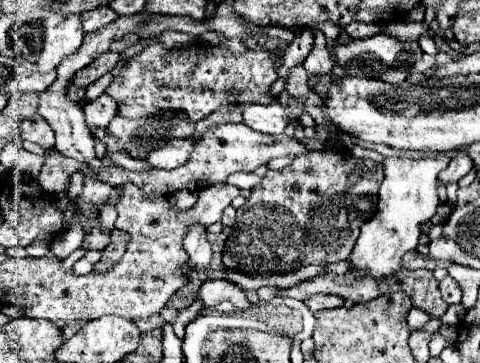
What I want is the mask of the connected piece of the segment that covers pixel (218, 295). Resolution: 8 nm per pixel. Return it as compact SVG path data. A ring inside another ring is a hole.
M208 279L200 285L200 289L196 291L196 299L202 301L202 305L208 309L208 307L214 307L222 301L230 301L236 309L248 309L250 303L244 295L244 289L232 281L216 281L216 279Z

